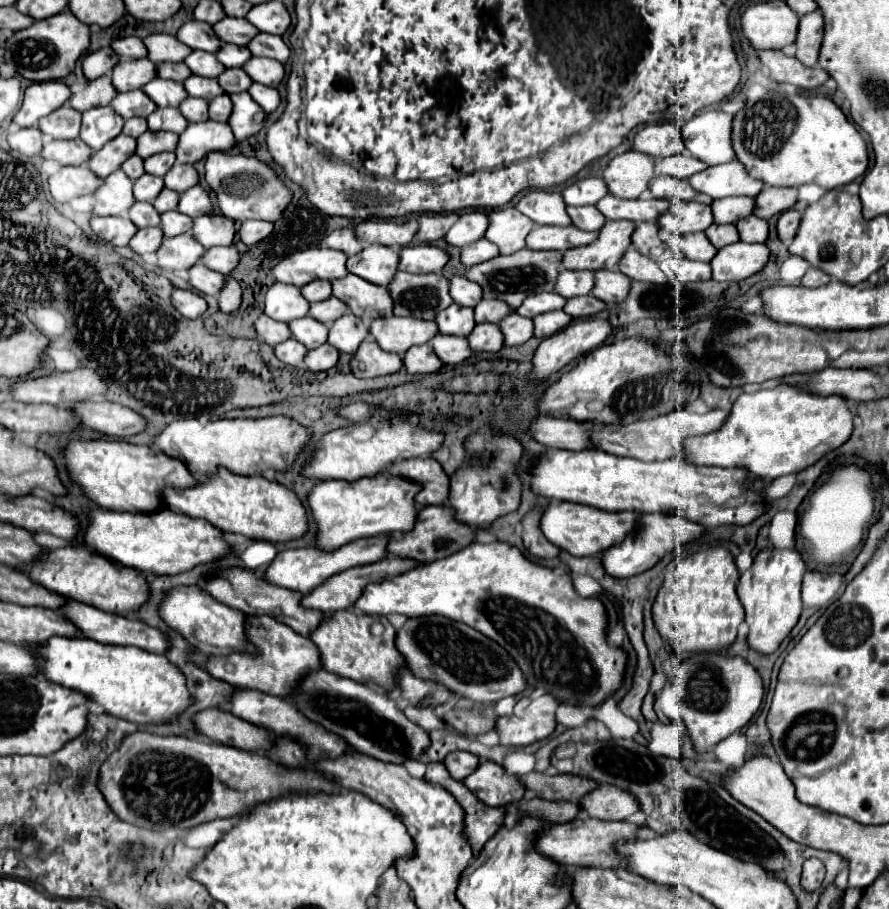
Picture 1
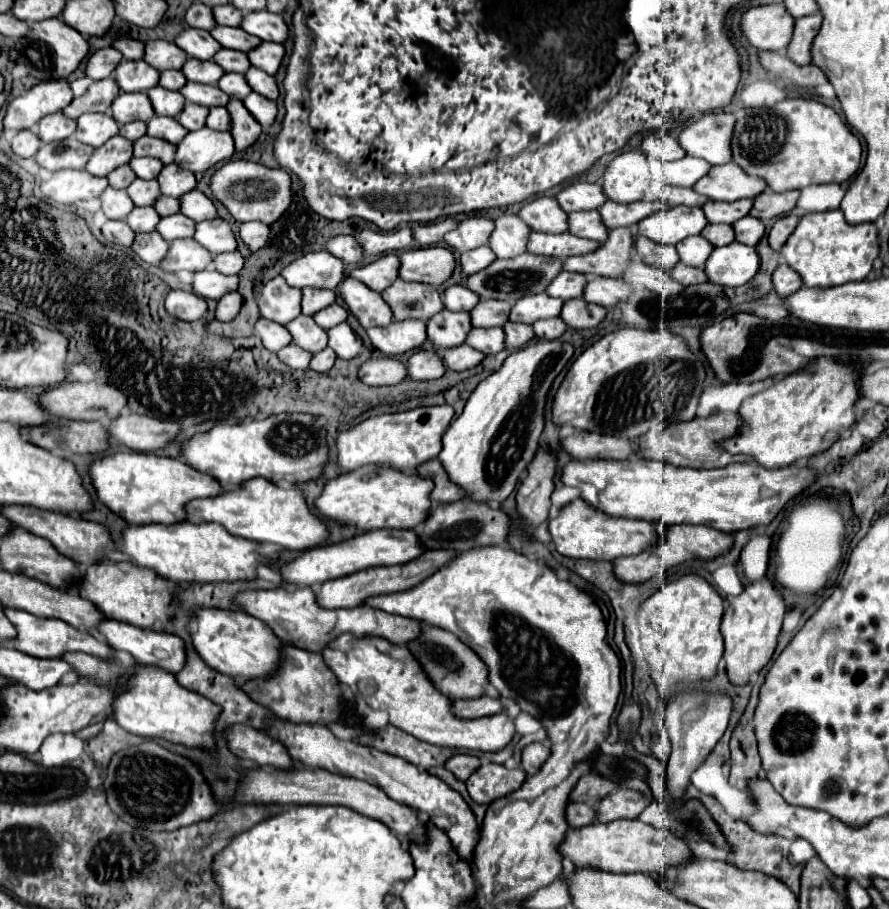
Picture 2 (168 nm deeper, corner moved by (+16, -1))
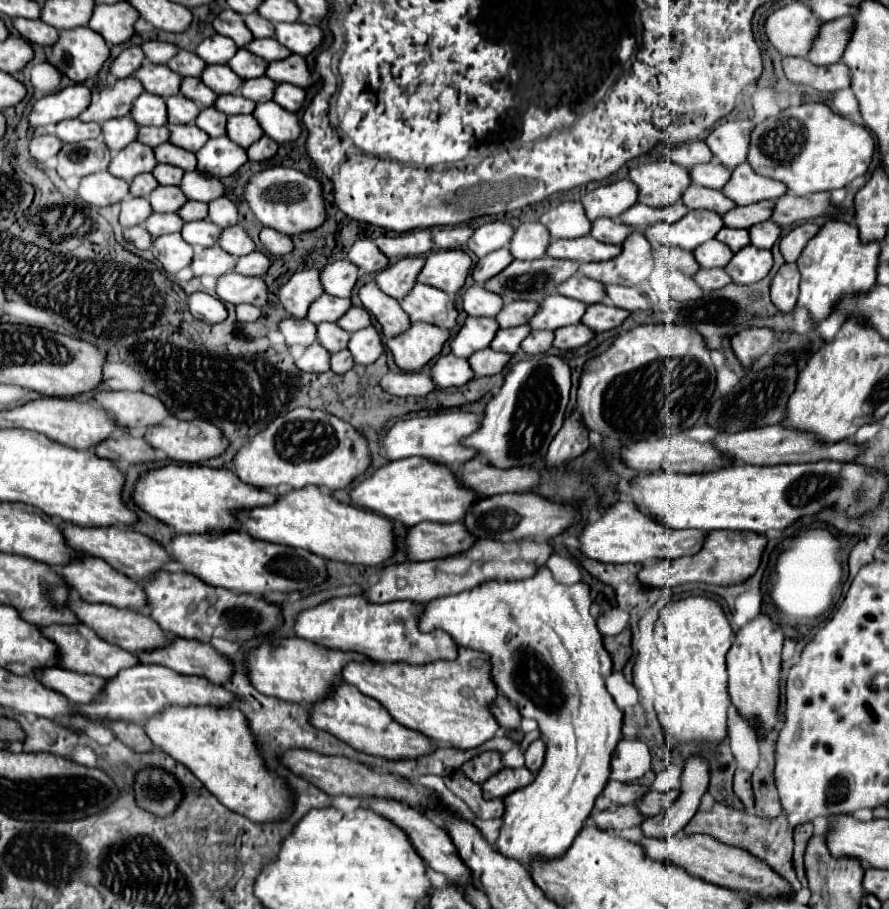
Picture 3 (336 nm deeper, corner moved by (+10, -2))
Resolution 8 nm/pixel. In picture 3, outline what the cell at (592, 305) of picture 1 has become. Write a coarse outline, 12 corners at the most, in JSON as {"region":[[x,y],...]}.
{"region":[[588,305],[582,323],[596,333],[618,327],[630,311]]}

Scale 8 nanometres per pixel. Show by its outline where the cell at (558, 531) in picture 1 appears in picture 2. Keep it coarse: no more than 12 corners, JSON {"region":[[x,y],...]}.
{"region":[[574,500],[548,520],[562,556],[614,562],[666,526]]}

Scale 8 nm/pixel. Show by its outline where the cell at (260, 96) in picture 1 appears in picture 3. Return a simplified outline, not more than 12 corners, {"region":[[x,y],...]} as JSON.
{"region":[[258,103],[254,117],[276,143],[302,133],[296,113],[278,103]]}

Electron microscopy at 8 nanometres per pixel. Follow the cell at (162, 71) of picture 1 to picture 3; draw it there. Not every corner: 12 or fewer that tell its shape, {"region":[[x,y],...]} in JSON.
{"region":[[182,79],[180,93],[202,107],[214,107],[218,95],[200,79]]}

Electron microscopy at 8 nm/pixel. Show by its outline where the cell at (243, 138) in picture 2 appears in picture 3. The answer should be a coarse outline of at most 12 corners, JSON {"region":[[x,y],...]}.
{"region":[[266,135],[248,149],[250,161],[268,161],[278,153],[278,143]]}

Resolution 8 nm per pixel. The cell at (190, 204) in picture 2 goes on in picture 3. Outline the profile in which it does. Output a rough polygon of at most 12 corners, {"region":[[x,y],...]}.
{"region":[[228,197],[208,203],[208,221],[222,229],[238,223],[238,207]]}

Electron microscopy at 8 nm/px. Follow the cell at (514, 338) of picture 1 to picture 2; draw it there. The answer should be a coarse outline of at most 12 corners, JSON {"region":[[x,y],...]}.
{"region":[[506,322],[504,344],[522,348],[534,338],[532,326]]}

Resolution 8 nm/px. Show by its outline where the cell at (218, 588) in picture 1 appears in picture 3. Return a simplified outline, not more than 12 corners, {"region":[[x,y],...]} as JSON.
{"region":[[338,597],[296,633],[380,663],[454,659],[444,631],[418,629],[422,603]]}

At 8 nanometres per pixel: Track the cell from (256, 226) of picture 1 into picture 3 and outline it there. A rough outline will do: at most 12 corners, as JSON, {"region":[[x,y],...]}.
{"region":[[264,229],[260,241],[274,255],[286,255],[294,249],[292,239]]}

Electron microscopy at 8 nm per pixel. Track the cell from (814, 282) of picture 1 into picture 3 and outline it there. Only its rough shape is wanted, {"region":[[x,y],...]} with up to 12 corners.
{"region":[[784,263],[772,279],[772,303],[790,313],[796,307],[800,271]]}

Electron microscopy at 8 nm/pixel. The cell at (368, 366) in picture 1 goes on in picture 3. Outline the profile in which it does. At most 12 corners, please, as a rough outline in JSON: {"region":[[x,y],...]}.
{"region":[[388,373],[382,389],[396,397],[426,397],[436,383],[426,373]]}

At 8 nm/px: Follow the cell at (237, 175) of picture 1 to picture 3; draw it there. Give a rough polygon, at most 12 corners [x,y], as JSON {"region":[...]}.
{"region":[[298,169],[256,173],[244,197],[284,235],[326,221],[320,181]]}

